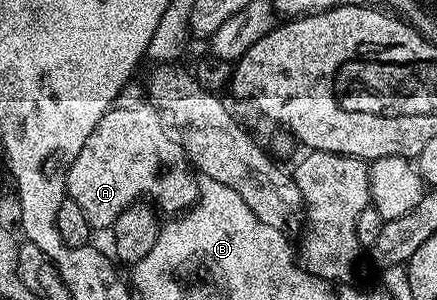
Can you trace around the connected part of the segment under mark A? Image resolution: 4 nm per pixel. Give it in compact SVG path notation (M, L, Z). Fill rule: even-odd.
M144 103L138 108L114 106L107 114L103 114L99 126L95 126L83 150L79 150L79 156L64 173L68 199L79 202L83 214L87 214L90 229L112 229L119 214L123 214L123 210L127 210L142 198L152 202L162 213L173 212L169 214L180 214L192 208L195 203L198 177L185 154L185 145L167 127L167 120L162 112L154 108L152 103Z

